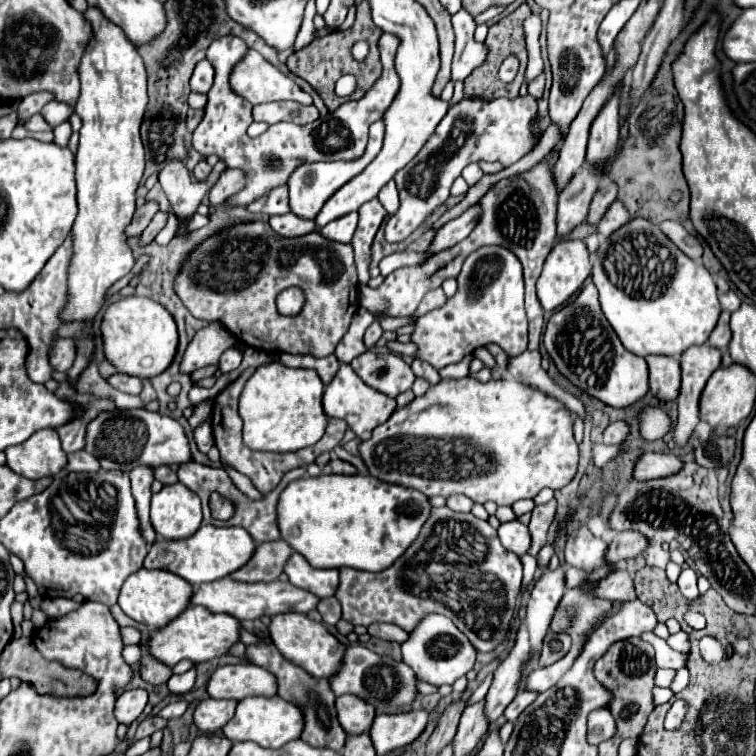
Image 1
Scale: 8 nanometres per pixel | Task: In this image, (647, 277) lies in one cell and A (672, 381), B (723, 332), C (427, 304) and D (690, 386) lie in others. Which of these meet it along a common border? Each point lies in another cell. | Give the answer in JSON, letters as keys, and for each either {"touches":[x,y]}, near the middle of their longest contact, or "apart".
{"A":{"touches":[663,355]},"B":{"touches":[714,327]},"C":"apart","D":{"touches":[692,345]}}

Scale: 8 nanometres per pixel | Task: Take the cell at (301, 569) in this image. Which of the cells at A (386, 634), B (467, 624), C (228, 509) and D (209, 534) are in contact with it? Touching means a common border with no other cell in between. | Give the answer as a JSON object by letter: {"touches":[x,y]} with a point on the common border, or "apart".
{"A":"apart","B":{"touches":[338,582]},"C":"apart","D":"apart"}

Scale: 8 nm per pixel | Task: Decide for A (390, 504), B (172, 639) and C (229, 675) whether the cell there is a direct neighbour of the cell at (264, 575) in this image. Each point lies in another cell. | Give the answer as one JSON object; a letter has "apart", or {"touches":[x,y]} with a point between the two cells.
{"A":{"touches":[288,544]},"B":"apart","C":"apart"}

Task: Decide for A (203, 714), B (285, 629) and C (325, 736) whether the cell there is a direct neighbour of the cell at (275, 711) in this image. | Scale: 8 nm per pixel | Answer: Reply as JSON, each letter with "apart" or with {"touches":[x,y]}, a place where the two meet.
{"A":{"touches":[231,718]},"B":"apart","C":{"touches":[299,709]}}

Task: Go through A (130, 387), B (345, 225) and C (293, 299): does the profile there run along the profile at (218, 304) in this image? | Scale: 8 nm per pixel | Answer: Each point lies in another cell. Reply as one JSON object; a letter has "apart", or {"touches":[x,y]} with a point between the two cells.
{"A":"apart","B":{"touches":[331,239]},"C":{"touches":[302,303]}}

